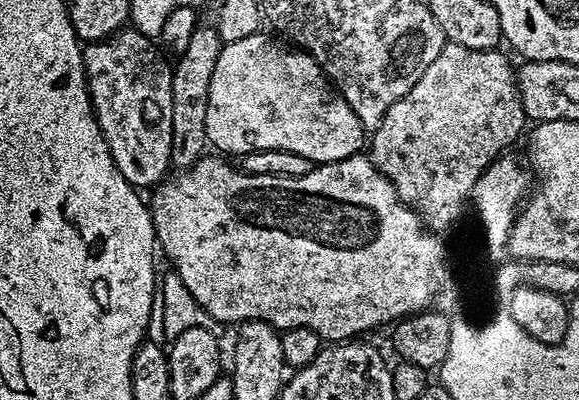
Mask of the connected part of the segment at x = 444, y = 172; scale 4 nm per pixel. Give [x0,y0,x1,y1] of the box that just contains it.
[369,42,528,230]

